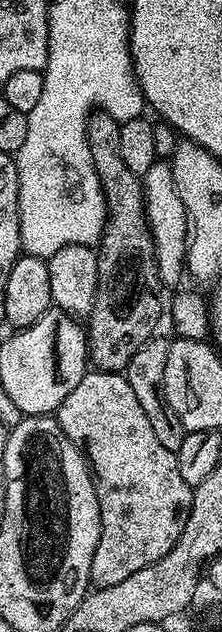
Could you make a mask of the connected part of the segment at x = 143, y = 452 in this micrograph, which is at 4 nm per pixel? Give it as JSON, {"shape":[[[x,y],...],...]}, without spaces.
{"shape":[[[86,372],[85,377],[79,379],[79,387],[75,387],[75,391],[71,391],[71,395],[67,395],[67,399],[63,399],[63,403],[57,409],[55,416],[59,427],[67,435],[67,439],[71,439],[71,443],[75,443],[83,450],[86,462],[93,475],[93,486],[97,488],[97,502],[101,512],[101,534],[99,535],[99,543],[95,547],[95,555],[91,555],[90,582],[98,589],[115,587],[115,583],[123,583],[123,579],[135,575],[135,571],[143,571],[143,567],[151,567],[151,563],[163,559],[163,555],[167,555],[167,551],[171,551],[171,547],[175,547],[175,543],[187,523],[189,512],[193,506],[194,486],[187,484],[183,479],[183,475],[179,475],[177,454],[167,451],[167,447],[163,447],[163,443],[159,443],[159,438],[155,436],[155,430],[151,428],[151,422],[147,420],[143,407],[139,407],[139,399],[135,399],[135,391],[131,391],[131,383],[127,383],[124,372]]]}

